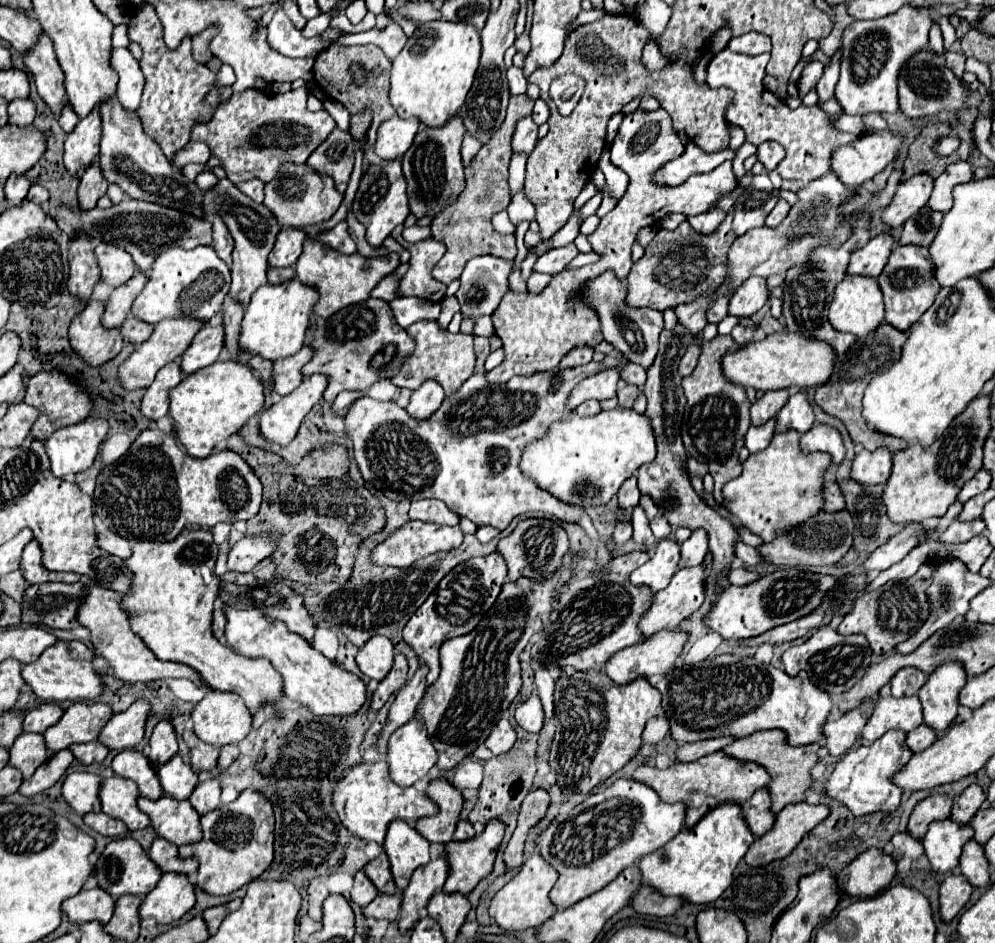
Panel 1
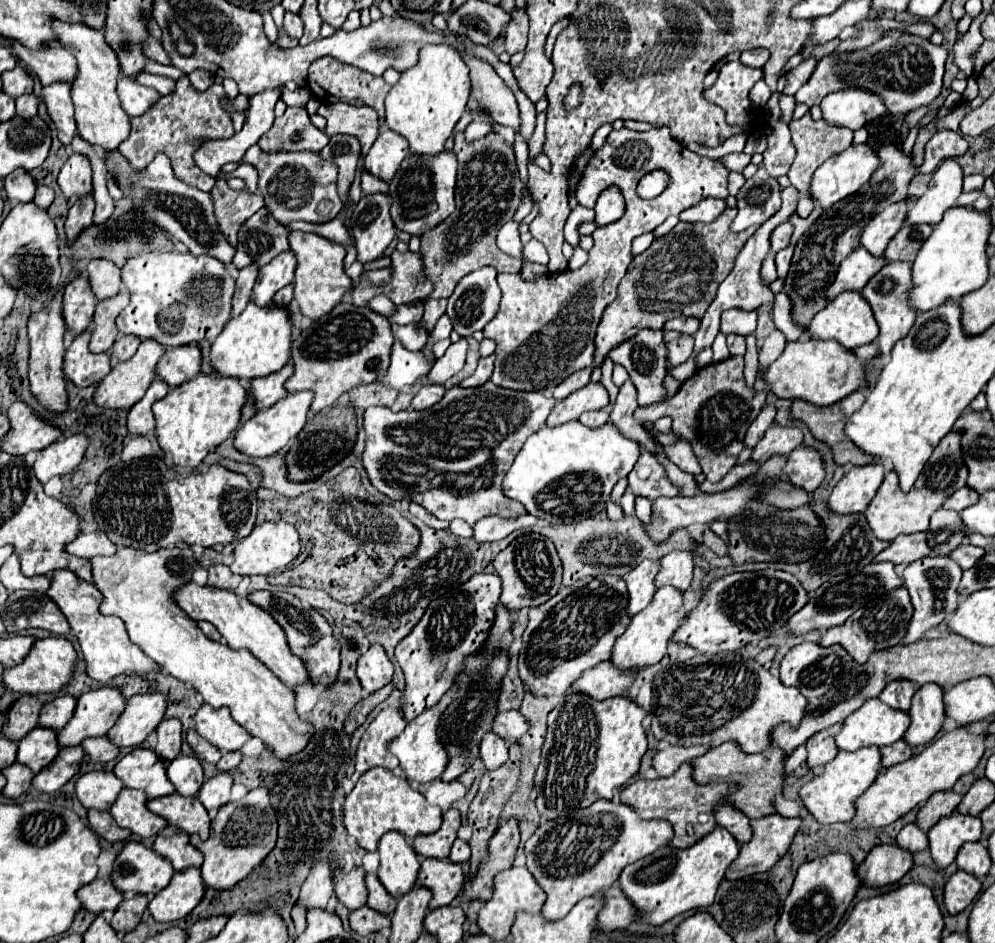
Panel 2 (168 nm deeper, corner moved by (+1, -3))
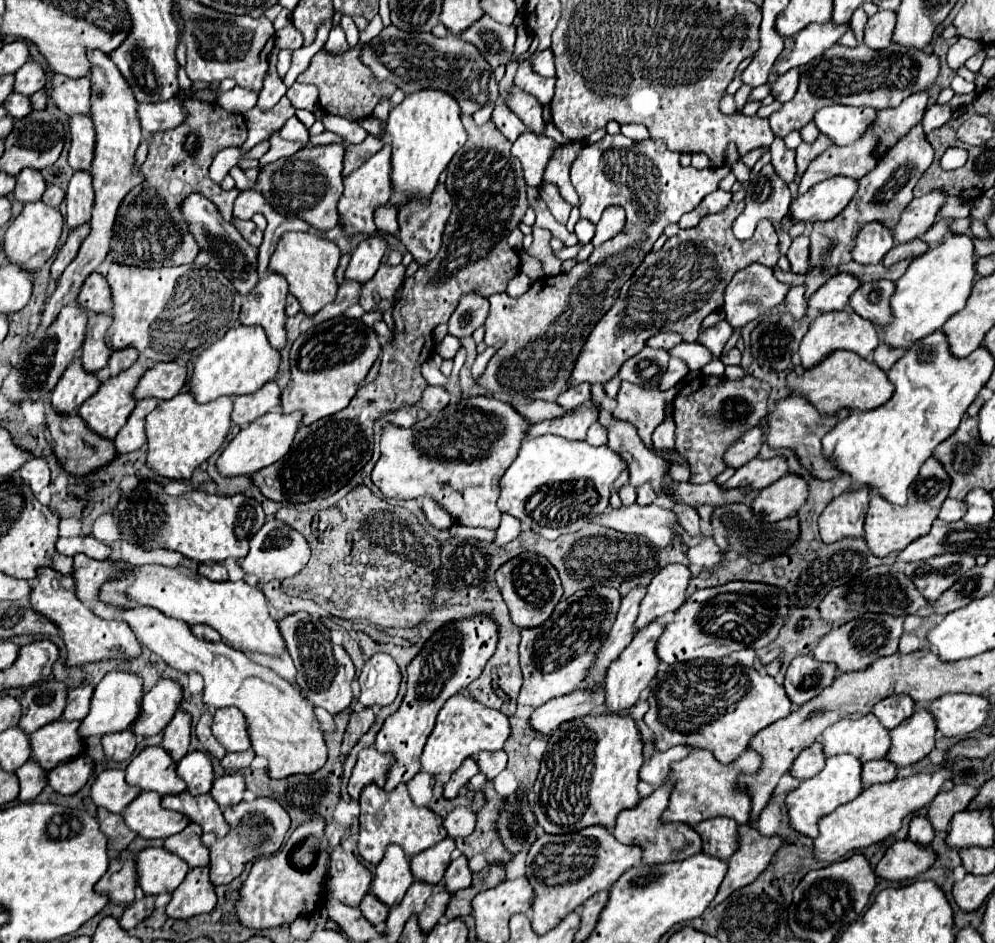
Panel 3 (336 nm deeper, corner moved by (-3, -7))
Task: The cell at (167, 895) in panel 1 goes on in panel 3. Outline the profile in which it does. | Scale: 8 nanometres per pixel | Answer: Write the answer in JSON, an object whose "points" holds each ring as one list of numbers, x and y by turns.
{"points":[[195,867,185,881,173,891,167,905,167,915,173,919,187,919,199,913,209,913,217,903,213,883,209,881,209,867]]}

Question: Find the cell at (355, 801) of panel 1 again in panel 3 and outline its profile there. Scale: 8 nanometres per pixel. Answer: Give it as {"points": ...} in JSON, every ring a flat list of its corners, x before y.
{"points":[[367,785,363,789,363,793,361,793,359,805,361,805,361,815,359,815,359,823,361,823,361,829,359,829,359,855,365,861,373,863,373,865,377,865,383,859,385,849,391,843,403,847,407,857,413,857,413,855,437,845,441,839,447,837,447,831,441,825,443,819,437,813,433,813,431,809,427,809,427,807,417,807,411,801,405,785,399,785,389,793,383,791,377,785]]}

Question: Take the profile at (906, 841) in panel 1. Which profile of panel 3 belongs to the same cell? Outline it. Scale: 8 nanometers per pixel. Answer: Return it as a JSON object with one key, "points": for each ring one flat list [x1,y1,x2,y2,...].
{"points":[[921,815,913,817,911,829,909,829,909,839,911,841,915,841,919,845,929,845,933,841,933,833,935,831,933,831,933,827,931,827,927,817,921,817]]}

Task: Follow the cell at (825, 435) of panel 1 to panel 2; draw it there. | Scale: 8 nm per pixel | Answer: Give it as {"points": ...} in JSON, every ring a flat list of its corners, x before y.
{"points":[[799,447,791,451,785,465,785,475,789,475,791,483,815,491,825,479,825,463,823,455,815,447]]}

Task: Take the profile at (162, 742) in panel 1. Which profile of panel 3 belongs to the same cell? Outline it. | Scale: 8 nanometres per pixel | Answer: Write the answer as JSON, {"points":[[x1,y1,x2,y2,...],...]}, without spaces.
{"points":[[177,711,175,717,171,719,171,723,165,727,165,735,163,735,163,749,175,759,179,761,189,747,191,741,191,715,187,711]]}

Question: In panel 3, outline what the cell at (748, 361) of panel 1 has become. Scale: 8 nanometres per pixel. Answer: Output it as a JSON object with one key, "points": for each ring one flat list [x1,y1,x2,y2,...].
{"points":[[835,351,827,359,823,359,815,369,805,371,803,377,799,377,795,371,787,375,787,383,791,389,801,391,803,397,817,407,821,413,835,413,839,409,851,409,851,411,871,411,881,407,893,397,893,383,889,381,887,373,877,367,871,359,859,357,851,351]]}

